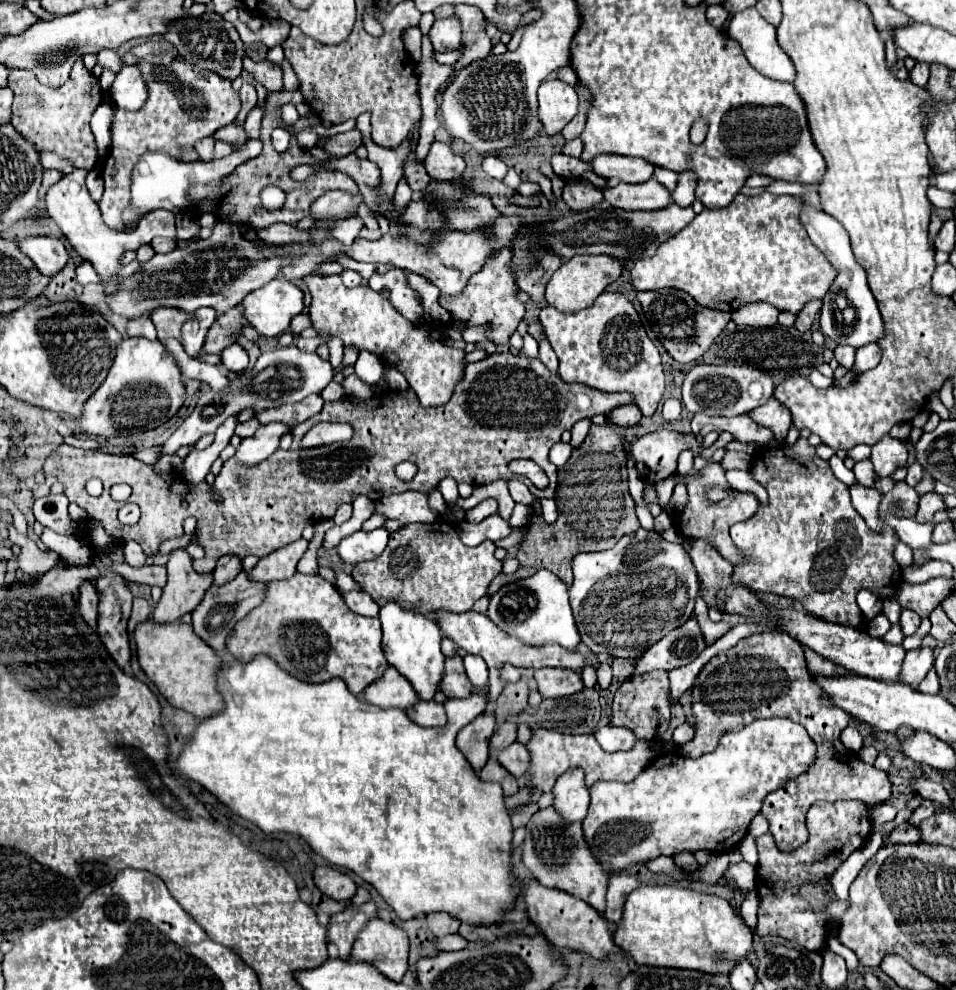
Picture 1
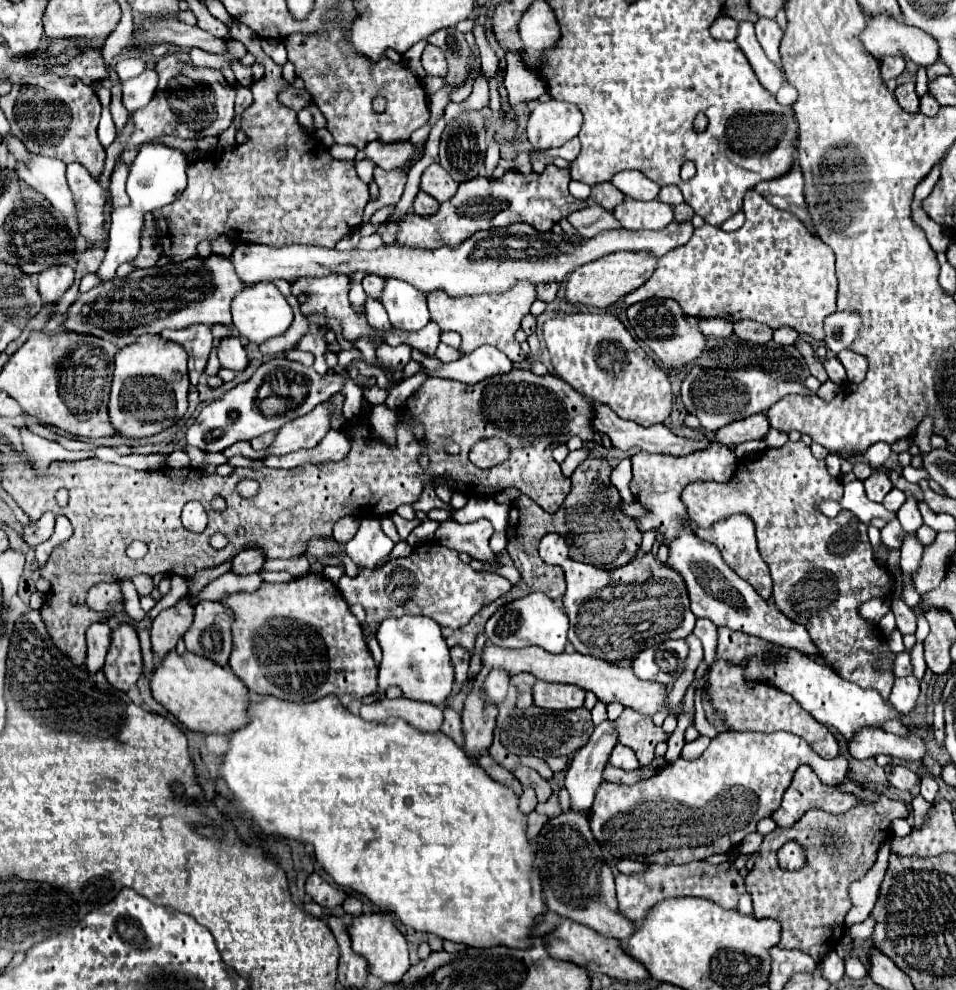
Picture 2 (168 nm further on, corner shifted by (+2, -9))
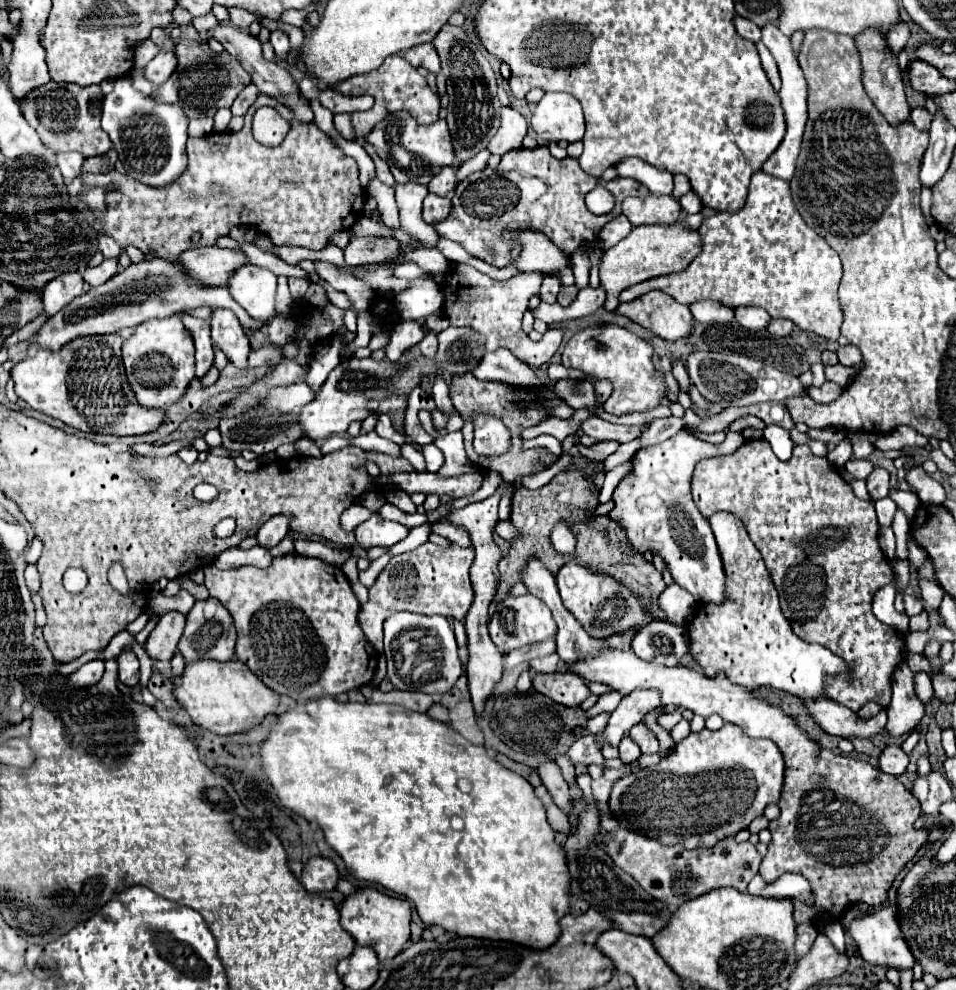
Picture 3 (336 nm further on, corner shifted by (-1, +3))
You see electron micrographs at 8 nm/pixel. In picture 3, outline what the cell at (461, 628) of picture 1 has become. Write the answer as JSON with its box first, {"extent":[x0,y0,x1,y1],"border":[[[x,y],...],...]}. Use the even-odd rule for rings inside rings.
{"extent":[569,649,929,923],"border":[[[617,649],[601,651],[593,659],[579,661],[569,667],[569,671],[589,681],[601,681],[621,695],[631,693],[635,687],[659,689],[663,705],[691,709],[701,717],[717,713],[723,721],[741,727],[749,737],[765,737],[779,747],[785,759],[785,783],[779,799],[781,815],[769,821],[771,843],[759,873],[769,881],[785,871],[801,873],[809,879],[817,907],[793,901],[797,923],[813,921],[821,913],[829,913],[837,919],[847,911],[845,907],[859,901],[869,907],[879,907],[885,903],[895,877],[927,841],[929,831],[915,829],[919,803],[897,777],[885,775],[865,761],[849,755],[835,755],[821,747],[789,713],[757,697],[755,691],[729,683],[727,675],[707,677],[685,665],[663,667],[639,659],[633,651]],[[839,825],[853,827],[853,837],[839,839]]]}

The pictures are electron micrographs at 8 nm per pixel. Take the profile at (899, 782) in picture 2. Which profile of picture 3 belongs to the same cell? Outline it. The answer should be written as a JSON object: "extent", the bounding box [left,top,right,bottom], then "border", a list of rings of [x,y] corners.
{"extent":[879,745,909,775],"border":[[[889,745],[881,751],[881,757],[879,757],[879,769],[883,773],[889,773],[889,775],[901,775],[905,773],[909,765],[909,757],[903,753],[903,749],[899,745]]]}

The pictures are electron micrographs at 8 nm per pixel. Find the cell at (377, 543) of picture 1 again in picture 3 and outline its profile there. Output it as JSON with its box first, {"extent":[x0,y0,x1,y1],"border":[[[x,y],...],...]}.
{"extent":[355,513,409,549],"border":[[[373,513],[365,523],[355,529],[357,543],[365,549],[369,547],[391,547],[407,537],[409,529],[395,521],[389,521]]]}

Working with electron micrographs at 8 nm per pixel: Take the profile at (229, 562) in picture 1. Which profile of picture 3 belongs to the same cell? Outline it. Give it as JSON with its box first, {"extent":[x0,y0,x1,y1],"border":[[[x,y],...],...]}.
{"extent":[257,515,291,549],"border":[[[275,515],[271,517],[257,533],[257,541],[261,547],[269,549],[269,547],[275,547],[287,533],[289,533],[289,521],[291,521],[291,515]]]}

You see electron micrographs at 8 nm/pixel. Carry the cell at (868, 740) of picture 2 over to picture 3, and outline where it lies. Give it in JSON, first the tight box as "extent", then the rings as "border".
{"extent":[803,697,887,739],"border":[[[827,697],[821,699],[803,699],[803,707],[813,717],[813,721],[829,735],[837,737],[861,737],[871,739],[881,733],[887,725],[887,713],[879,711],[873,719],[861,721],[857,713],[847,709],[845,705],[831,701]]]}

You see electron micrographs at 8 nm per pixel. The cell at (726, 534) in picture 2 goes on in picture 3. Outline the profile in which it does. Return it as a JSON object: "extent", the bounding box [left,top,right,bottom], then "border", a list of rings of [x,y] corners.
{"extent":[687,513,847,697],"border":[[[715,513],[709,517],[711,529],[715,533],[719,553],[723,559],[723,569],[727,577],[725,591],[729,591],[729,599],[725,603],[701,603],[695,607],[693,621],[687,625],[687,635],[689,635],[689,653],[691,657],[703,667],[705,675],[715,675],[719,671],[725,671],[729,679],[737,685],[743,685],[747,689],[757,689],[757,687],[773,687],[797,697],[823,697],[823,681],[827,675],[839,675],[847,671],[847,665],[843,663],[841,657],[829,653],[825,647],[817,643],[809,643],[799,639],[791,627],[789,621],[783,617],[781,607],[779,607],[779,597],[775,591],[775,585],[769,577],[769,571],[763,563],[761,553],[757,547],[751,543],[745,525],[731,513]]]}

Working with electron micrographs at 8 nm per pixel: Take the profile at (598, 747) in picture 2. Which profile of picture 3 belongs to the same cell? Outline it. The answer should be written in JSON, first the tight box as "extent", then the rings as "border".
{"extent":[597,689,661,747],"border":[[[653,689],[631,691],[629,695],[625,695],[621,699],[617,709],[611,713],[611,719],[609,719],[609,725],[607,725],[605,733],[597,737],[599,743],[603,745],[607,741],[609,745],[617,747],[621,737],[627,735],[629,727],[641,723],[641,719],[657,707],[661,707],[659,691],[653,691]]]}

